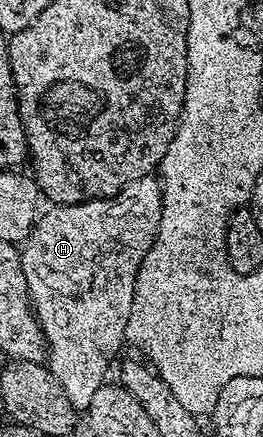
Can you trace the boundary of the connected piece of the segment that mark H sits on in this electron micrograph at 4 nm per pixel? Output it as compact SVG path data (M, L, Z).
M149 177L141 179L128 190L120 192L113 199L95 199L90 203L75 203L69 207L63 205L53 206L52 211L48 211L39 216L36 220L36 226L32 228L31 235L24 240L20 253L22 261L22 273L26 273L28 282L28 295L32 299L32 309L36 320L40 322L40 328L44 330L44 338L48 340L48 354L46 356L46 365L54 373L54 377L66 389L66 397L70 397L70 405L78 409L87 409L94 401L94 393L98 393L100 387L105 386L108 375L108 366L112 363L112 358L120 351L120 346L125 346L126 325L130 321L130 309L134 305L134 293L136 292L136 278L140 272L142 261L146 253L154 245L156 235L160 232L160 222L162 221L162 205L164 204L164 193L162 183L159 178Z

